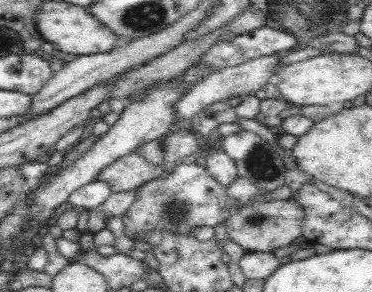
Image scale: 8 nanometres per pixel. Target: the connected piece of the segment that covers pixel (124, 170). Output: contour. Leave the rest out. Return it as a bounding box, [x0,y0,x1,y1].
[96,152,164,195]

